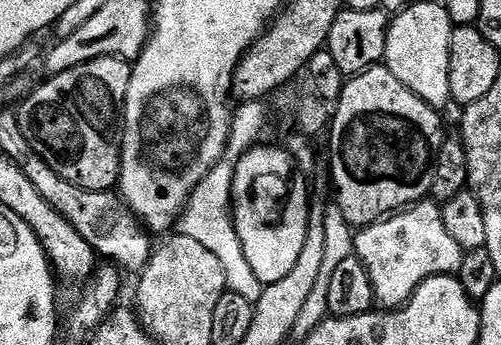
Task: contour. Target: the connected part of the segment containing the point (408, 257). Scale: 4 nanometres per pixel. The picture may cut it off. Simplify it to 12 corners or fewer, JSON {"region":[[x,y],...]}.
{"region":[[436,201],[359,228],[376,303],[399,309],[464,250]]}

